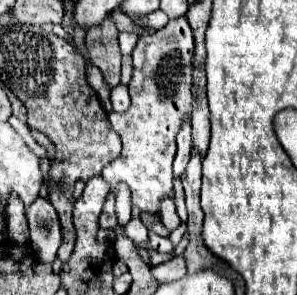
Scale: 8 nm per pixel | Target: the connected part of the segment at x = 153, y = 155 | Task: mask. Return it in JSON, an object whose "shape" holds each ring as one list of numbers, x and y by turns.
{"shape":[[187,18,169,20,169,24,153,36,141,36,133,50,133,78,129,82,131,106,117,114,109,112,111,130,123,142,121,156,109,164,101,176,109,184,109,194,99,216,99,228,115,230,115,194,117,186,125,182,131,190,131,204,141,212,157,214,161,200,173,198,173,158,175,158,175,136,181,130,181,122,191,118,191,84,193,84,193,52,195,40]]}

